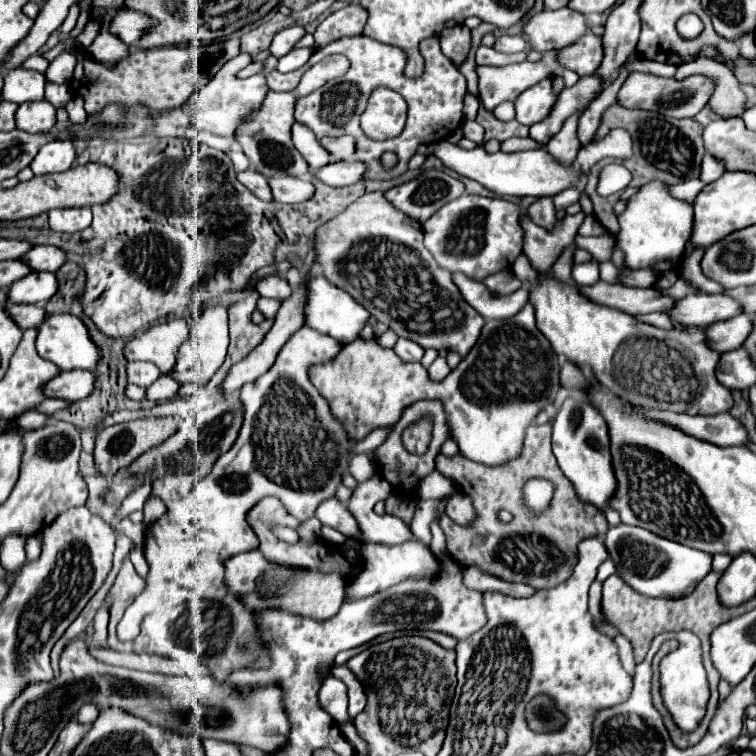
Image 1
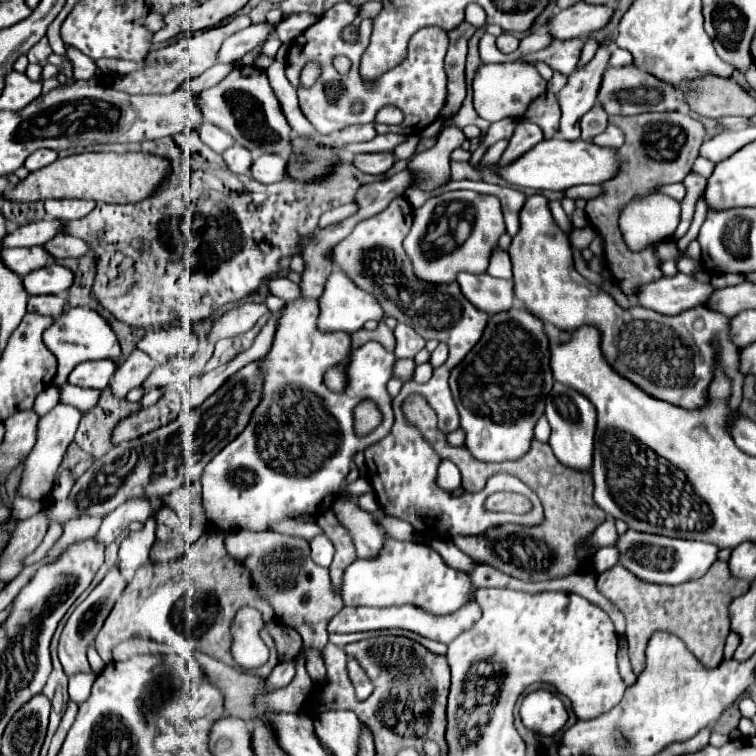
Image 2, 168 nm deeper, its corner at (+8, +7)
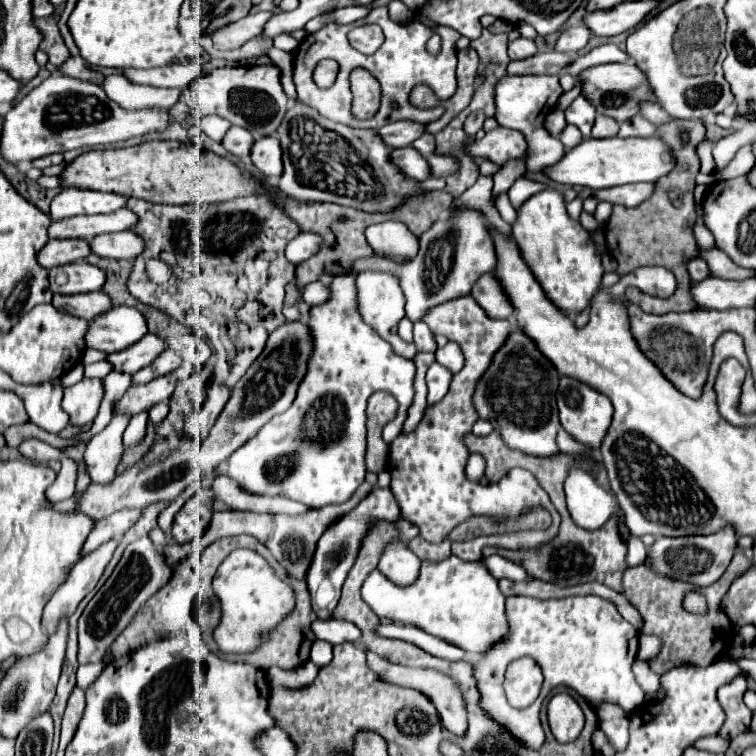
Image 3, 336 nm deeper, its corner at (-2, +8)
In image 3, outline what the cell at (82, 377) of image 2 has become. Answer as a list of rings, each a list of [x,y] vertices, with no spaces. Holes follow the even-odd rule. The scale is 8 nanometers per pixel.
[[[147,334],[147,336],[143,336],[143,340],[139,340],[131,348],[109,354],[107,360],[115,366],[115,370],[135,374],[139,368],[149,366],[165,350],[167,350],[167,342],[161,336]]]

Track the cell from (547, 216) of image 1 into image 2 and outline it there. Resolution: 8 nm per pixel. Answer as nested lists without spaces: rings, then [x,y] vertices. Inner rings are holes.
[[[543,195],[527,197],[521,209],[521,229],[511,241],[509,255],[513,263],[515,295],[523,301],[525,309],[535,317],[553,323],[561,331],[573,333],[583,325],[599,329],[601,351],[611,369],[651,397],[669,401],[687,411],[701,409],[709,401],[709,383],[715,367],[723,367],[731,381],[727,405],[729,409],[737,409],[741,405],[743,375],[737,371],[739,349],[729,337],[729,317],[711,313],[707,307],[693,307],[675,317],[667,317],[639,305],[631,309],[617,307],[607,293],[577,273],[567,233],[555,225]]]

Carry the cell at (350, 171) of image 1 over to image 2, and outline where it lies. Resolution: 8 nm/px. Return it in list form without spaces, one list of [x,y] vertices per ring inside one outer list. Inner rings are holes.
[[[373,153],[373,155],[355,155],[353,165],[357,169],[361,169],[363,173],[373,173],[373,175],[381,175],[387,169],[391,169],[391,165],[395,163],[395,155],[393,153]]]

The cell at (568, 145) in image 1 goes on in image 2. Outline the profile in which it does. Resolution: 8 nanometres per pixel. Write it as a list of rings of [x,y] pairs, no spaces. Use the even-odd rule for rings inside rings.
[[[607,35],[601,43],[599,43],[599,49],[595,53],[595,57],[575,69],[571,75],[569,75],[569,81],[567,85],[559,91],[559,105],[561,105],[561,121],[559,121],[559,129],[557,129],[557,135],[561,139],[567,139],[567,141],[577,141],[581,139],[581,129],[579,129],[579,119],[593,107],[595,99],[597,99],[597,93],[599,93],[599,85],[601,85],[601,77],[609,65],[609,55],[611,51],[615,49],[615,35]]]

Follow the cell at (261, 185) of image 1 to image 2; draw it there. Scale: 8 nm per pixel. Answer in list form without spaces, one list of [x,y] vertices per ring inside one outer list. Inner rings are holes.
[[[233,145],[223,153],[223,159],[227,161],[227,167],[237,175],[249,175],[249,169],[253,165],[251,153],[247,149],[241,149],[241,145]]]

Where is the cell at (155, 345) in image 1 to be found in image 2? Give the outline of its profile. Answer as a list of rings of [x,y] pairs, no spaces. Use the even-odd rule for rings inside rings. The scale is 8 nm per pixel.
[[[187,325],[169,327],[147,333],[143,339],[137,341],[137,349],[145,351],[157,363],[165,363],[173,353],[189,353],[197,351],[197,337]]]

